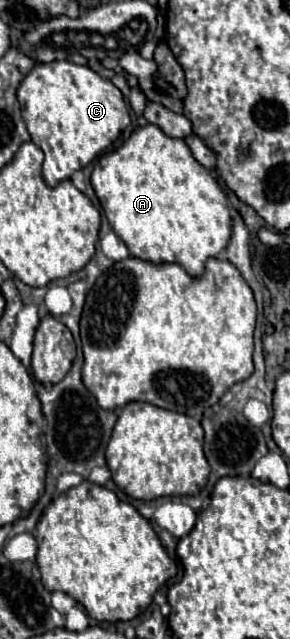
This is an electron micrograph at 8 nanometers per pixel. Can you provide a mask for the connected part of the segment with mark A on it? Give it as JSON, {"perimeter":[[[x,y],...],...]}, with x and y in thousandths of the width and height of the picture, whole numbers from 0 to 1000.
{"perimeter":[[[500,196],[431,221],[403,236],[362,239],[314,271],[314,290],[341,308],[362,340],[390,362],[424,374],[459,402],[528,412],[617,412],[659,433],[700,427],[714,405],[748,402],[797,374],[790,318],[728,268],[714,268],[652,236],[631,218],[569,211],[541,196]]]}

